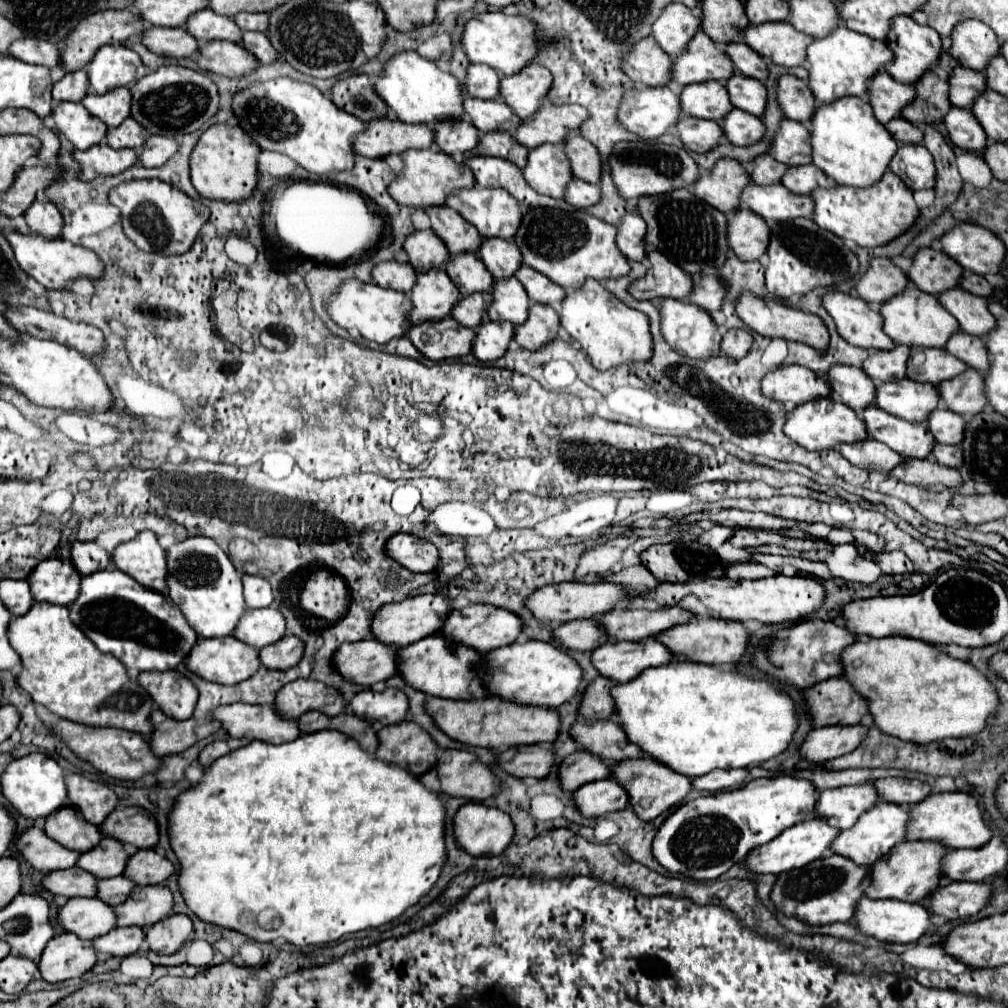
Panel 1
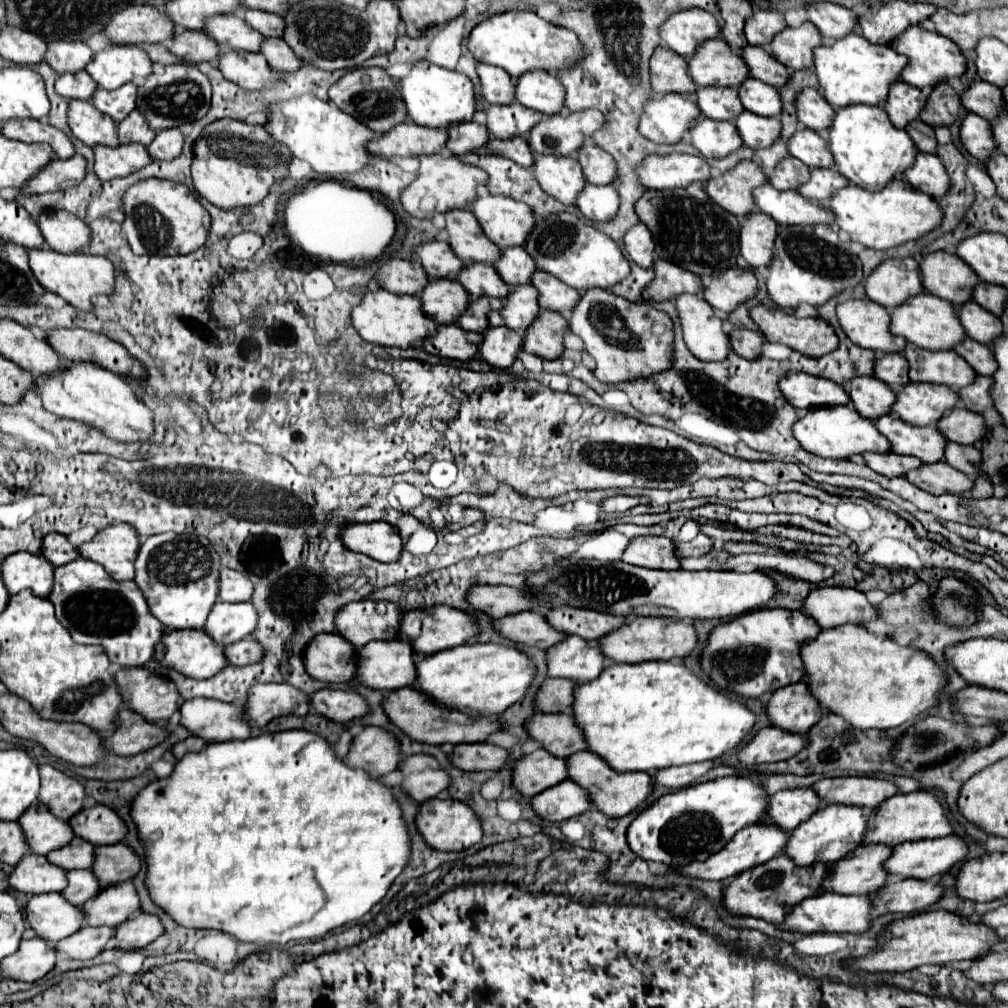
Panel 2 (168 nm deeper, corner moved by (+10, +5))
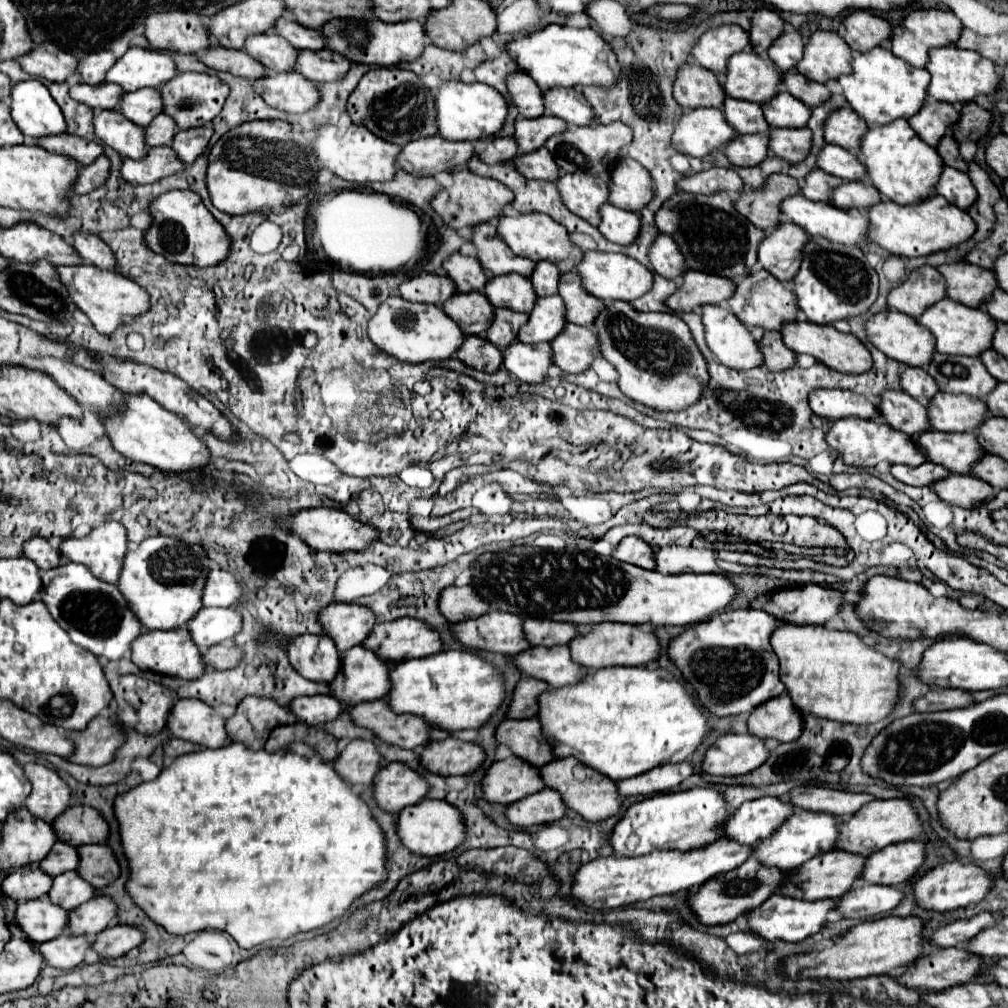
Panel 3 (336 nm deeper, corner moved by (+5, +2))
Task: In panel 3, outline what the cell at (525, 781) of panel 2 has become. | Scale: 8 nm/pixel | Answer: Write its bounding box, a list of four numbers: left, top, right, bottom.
[481,756,547,806]

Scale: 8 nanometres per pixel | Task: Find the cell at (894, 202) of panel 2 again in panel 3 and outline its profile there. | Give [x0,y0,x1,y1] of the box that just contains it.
[867,194,975,258]

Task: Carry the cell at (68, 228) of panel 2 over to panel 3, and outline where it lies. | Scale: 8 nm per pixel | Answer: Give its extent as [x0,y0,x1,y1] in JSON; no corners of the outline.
[73,232,115,270]

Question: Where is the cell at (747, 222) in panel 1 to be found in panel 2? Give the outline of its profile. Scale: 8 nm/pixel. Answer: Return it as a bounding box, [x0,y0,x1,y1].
[740,211,778,267]

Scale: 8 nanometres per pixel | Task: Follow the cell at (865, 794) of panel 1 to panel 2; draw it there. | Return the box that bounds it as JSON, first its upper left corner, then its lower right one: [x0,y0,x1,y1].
[758,789,820,831]

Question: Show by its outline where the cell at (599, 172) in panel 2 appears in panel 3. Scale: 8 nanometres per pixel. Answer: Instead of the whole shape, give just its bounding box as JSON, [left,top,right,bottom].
[609,158,653,212]

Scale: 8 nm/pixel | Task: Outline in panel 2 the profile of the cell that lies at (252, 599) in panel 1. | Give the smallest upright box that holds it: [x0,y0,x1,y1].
[218,569,252,603]

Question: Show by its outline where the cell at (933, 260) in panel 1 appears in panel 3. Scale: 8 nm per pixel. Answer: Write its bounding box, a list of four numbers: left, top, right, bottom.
[937,262,997,308]

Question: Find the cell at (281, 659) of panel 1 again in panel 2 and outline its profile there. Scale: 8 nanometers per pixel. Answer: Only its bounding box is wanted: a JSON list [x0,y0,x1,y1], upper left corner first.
[224,639,262,665]

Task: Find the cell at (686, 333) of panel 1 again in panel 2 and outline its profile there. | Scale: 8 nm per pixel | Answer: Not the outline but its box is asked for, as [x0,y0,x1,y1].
[676,295,730,361]

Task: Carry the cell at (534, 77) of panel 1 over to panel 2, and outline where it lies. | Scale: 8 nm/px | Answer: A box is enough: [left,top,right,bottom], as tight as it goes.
[516,71,564,115]

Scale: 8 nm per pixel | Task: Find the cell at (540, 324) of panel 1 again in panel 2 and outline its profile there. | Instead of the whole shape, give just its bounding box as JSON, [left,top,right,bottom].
[524,309,568,359]

